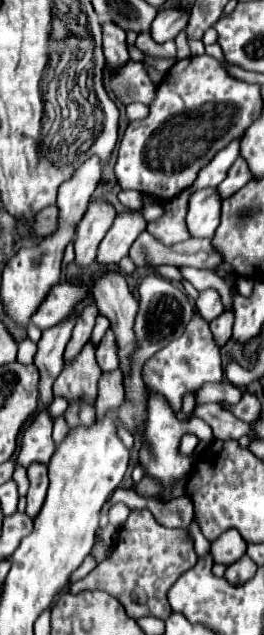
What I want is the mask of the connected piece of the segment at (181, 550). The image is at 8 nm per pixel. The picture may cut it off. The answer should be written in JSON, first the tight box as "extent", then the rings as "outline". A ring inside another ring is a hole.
{"extent":[70,509,198,619],"outline":[[[148,509],[130,511],[128,521],[118,531],[114,553],[110,559],[102,561],[94,571],[90,571],[84,579],[70,585],[70,593],[80,591],[106,591],[116,597],[132,619],[140,619],[146,615],[154,615],[166,619],[172,609],[166,601],[166,591],[198,561],[192,543],[188,541],[188,533],[182,529],[166,529],[158,525],[154,515]]]}

